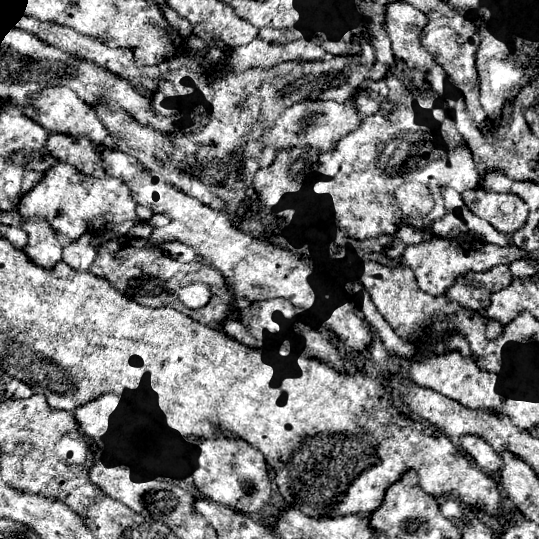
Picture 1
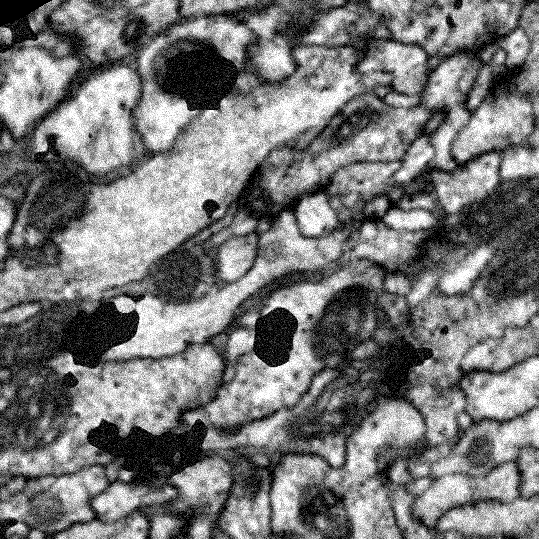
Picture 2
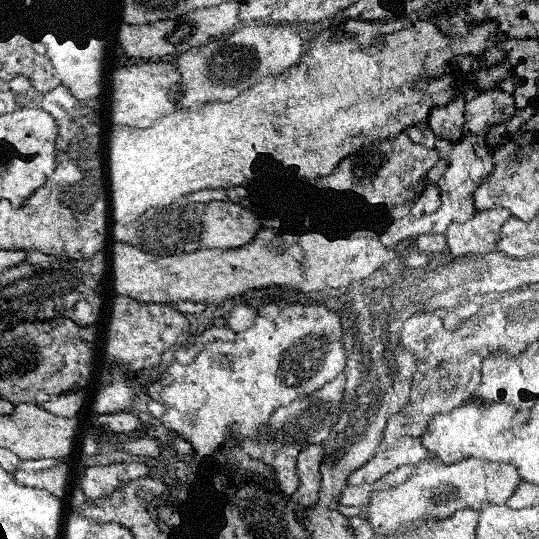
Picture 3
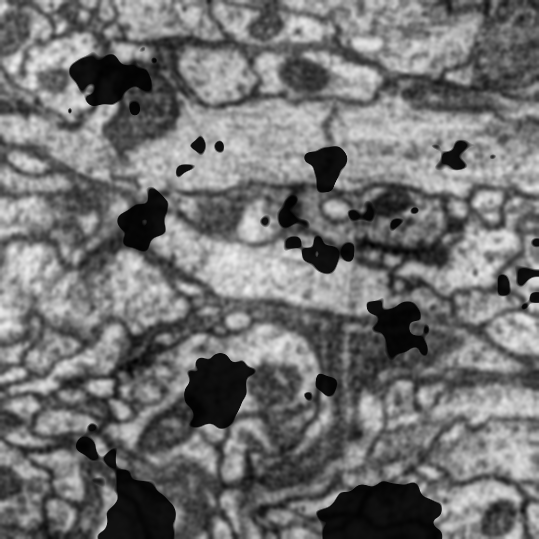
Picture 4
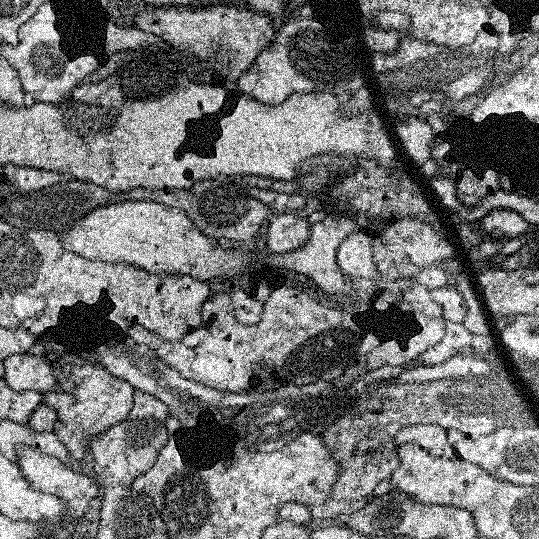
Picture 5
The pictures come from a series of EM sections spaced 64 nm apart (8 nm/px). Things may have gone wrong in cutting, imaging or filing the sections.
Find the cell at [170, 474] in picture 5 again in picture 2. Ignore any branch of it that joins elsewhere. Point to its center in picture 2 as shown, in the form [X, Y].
[349, 515]

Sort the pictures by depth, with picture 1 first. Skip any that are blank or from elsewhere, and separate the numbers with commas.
1, 4, 3, 2, 5

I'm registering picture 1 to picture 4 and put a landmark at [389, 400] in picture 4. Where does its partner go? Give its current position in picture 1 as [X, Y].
[203, 124]

